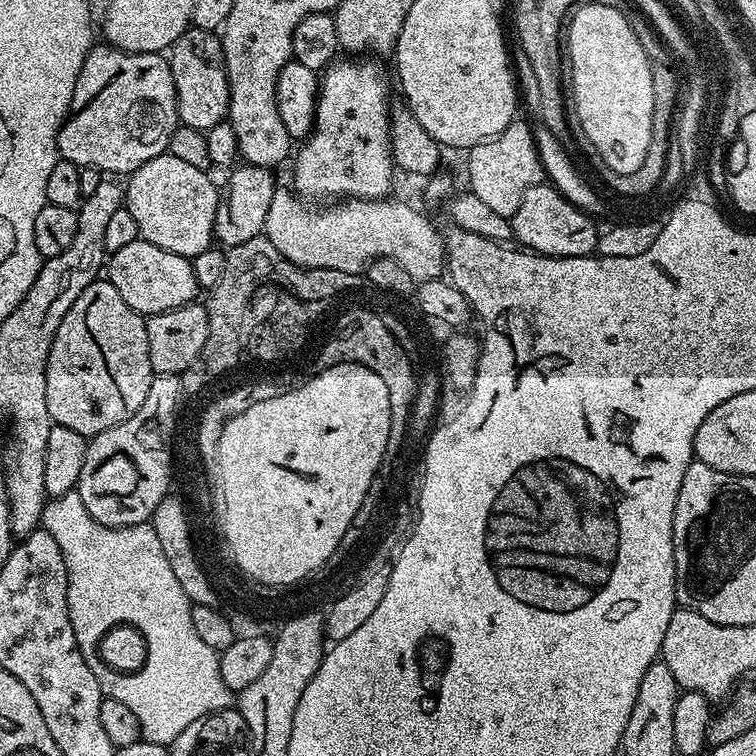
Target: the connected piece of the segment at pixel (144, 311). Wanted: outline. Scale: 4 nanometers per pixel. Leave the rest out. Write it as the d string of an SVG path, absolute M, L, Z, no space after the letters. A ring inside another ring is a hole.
M139 239L111 253L106 264L106 279L122 294L123 301L131 310L147 318L175 309L172 302L176 302L176 280L190 280L190 269L192 261L189 257L170 254L170 250L162 250L162 246Z

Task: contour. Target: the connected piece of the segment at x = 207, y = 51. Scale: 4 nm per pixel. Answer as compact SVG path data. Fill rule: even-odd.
M189 27L170 49L168 65L174 74L176 115L180 124L207 130L225 123L228 115L228 75L219 35Z

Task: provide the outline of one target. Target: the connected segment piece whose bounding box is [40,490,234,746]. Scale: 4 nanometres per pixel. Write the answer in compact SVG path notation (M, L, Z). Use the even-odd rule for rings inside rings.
M75 490L61 496L51 497L45 503L40 515L40 522L42 527L52 535L54 542L58 542L58 550L62 550L62 558L66 562L70 622L74 626L74 638L82 650L82 658L86 658L86 666L90 666L90 670L94 670L94 678L98 678L98 686L103 690L105 697L123 702L138 717L140 735L143 739L149 740L152 744L171 746L174 738L178 738L178 734L182 734L182 730L186 730L186 726L190 726L190 722L198 722L198 718L210 716L219 708L227 708L233 703L234 693L224 685L220 677L219 655L213 648L206 646L206 642L202 642L202 638L198 638L192 617L193 603L182 590L182 586L178 586L178 578L174 578L174 570L170 570L170 562L166 562L166 553L162 550L162 545L158 542L158 534L154 534L151 523L145 522L125 528L102 526L98 522L94 522L94 518L90 518L86 506L82 506L82 498Z

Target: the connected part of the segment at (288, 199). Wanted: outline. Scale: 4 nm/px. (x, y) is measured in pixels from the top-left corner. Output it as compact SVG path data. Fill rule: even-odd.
M277 190L274 194L274 202L270 202L270 214L266 214L263 235L267 236L270 242L274 242L274 250L282 254L290 262L300 265L301 268L329 268L330 270L346 270L347 272L363 273L372 261L380 256L392 256L404 267L412 276L413 281L422 280L439 280L446 272L446 253L444 250L444 238L441 229L436 229L426 217L420 212L415 212L408 204L403 204L400 200L385 198L382 200L354 200L349 199L347 202L336 202L331 206L309 206L295 191Z

